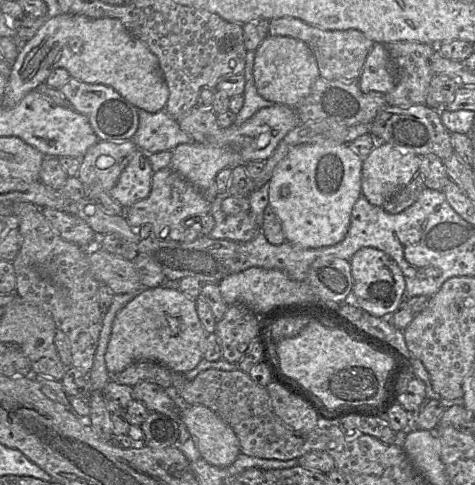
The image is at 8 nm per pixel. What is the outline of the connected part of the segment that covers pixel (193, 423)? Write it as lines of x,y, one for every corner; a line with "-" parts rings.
201,404
189,405
186,409
180,410
180,418
208,463
217,467
228,467
241,453
240,443
234,430
208,407

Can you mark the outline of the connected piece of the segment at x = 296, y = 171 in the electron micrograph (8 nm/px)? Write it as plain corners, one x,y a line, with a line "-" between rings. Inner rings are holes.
323,142
312,144
301,144
292,147
286,156
279,162
274,169
273,175
269,180
269,205
273,208
277,216
279,217
282,225
282,229
286,238
286,242
290,242
293,245
299,246
305,249
316,249
321,247
334,246
341,242
350,227
351,216
353,207
361,194
361,179
362,179
362,164
363,160
354,151
351,150
348,144
339,144
336,142
-
286,187
288,189
288,195
286,197
281,196
281,189

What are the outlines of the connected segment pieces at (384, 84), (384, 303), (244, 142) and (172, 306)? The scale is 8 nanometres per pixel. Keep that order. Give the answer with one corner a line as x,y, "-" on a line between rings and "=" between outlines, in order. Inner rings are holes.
374,43
358,79
360,90
363,93
388,93
394,88
396,81
396,68
386,45
=
365,247
353,255
350,265
353,278
352,293
343,303
359,306
375,317
393,314
406,297
405,278
397,263
381,250
=
282,104
261,108
241,125
230,126
220,130
219,135
208,143
183,143
172,150
171,167
186,180
197,187
203,195
211,200
217,196
216,175
224,168
259,160
266,161
276,150
282,138
299,123
295,107
=
163,286
142,288
140,293
116,314
105,353
109,373
119,373
130,364
147,360
185,374
204,358
207,333
198,317
195,300
179,289

